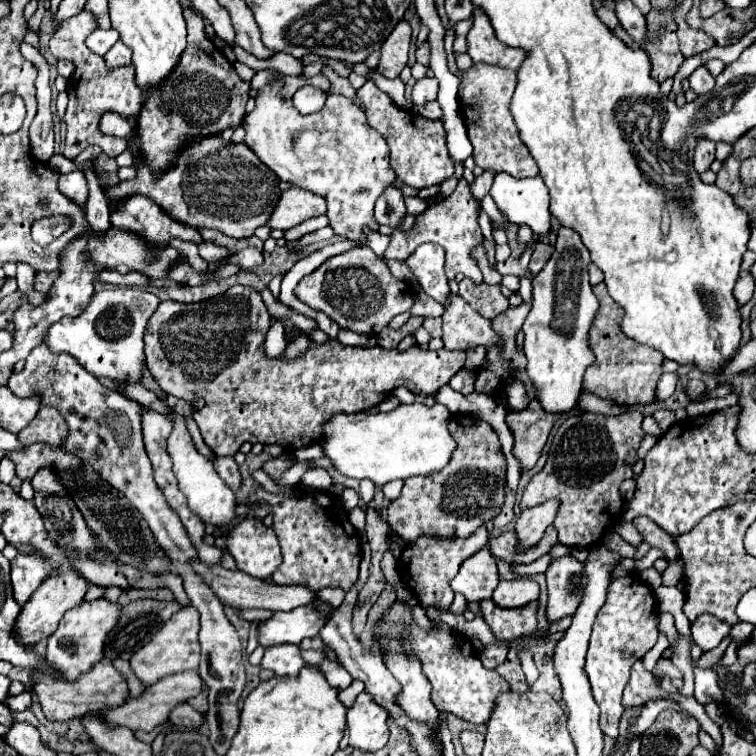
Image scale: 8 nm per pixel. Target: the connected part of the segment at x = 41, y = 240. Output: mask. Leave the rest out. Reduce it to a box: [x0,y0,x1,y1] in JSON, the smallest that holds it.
[32,217,68,245]

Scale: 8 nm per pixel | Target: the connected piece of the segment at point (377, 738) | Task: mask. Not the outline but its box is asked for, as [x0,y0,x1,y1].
[348,693,388,751]

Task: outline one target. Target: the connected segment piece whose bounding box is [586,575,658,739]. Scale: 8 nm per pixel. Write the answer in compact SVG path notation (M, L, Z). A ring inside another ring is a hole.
M626 575L612 581L608 587L608 599L600 609L592 627L590 649L586 657L586 673L592 683L592 691L600 705L600 729L604 735L616 739L618 723L622 717L622 691L630 679L632 665L656 645L658 639L658 609L654 593L638 575Z

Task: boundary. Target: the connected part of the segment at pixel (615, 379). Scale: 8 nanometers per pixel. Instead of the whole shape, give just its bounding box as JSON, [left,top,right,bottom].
[582,283,664,405]

